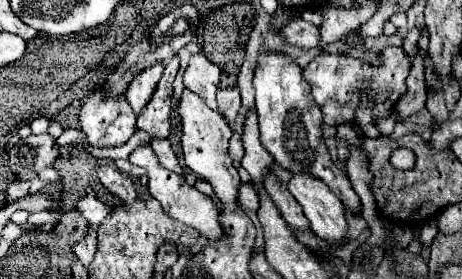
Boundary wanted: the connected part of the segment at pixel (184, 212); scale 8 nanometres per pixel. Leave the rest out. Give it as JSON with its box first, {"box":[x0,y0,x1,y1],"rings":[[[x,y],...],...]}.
{"box":[128,144,222,240],"rings":[[[142,144],[138,146],[132,154],[130,154],[128,160],[137,166],[146,168],[146,174],[148,174],[148,192],[162,204],[164,212],[168,212],[172,218],[196,228],[200,234],[204,234],[208,240],[218,240],[218,236],[222,236],[222,226],[218,222],[218,206],[202,192],[198,192],[194,186],[186,184],[184,176],[178,176],[176,172],[170,172],[166,168],[160,166],[158,162],[158,156],[154,154],[154,150],[150,148],[150,144]]]}

